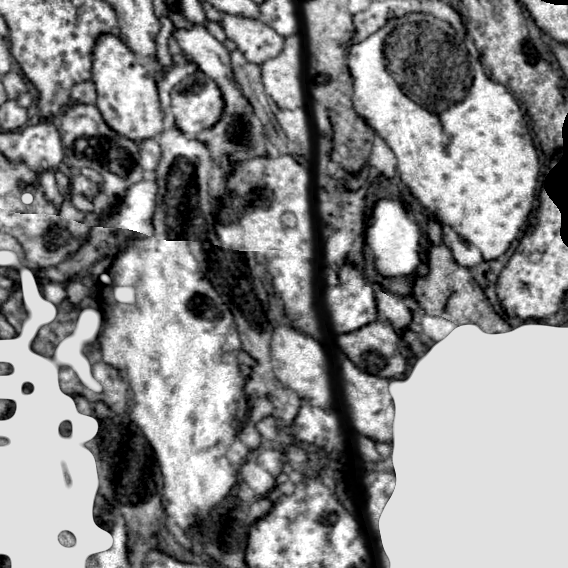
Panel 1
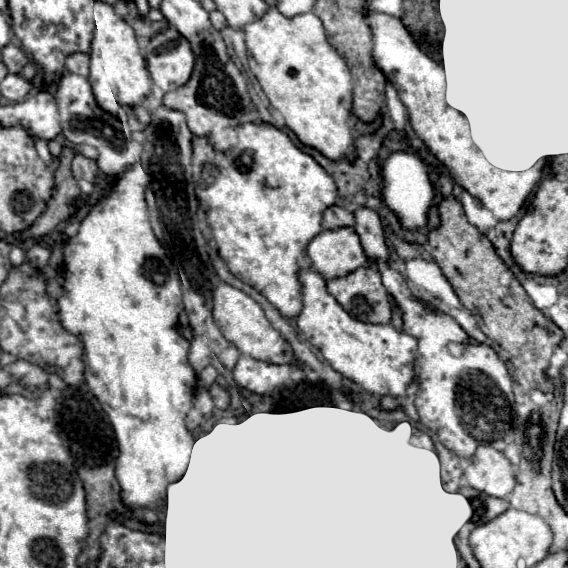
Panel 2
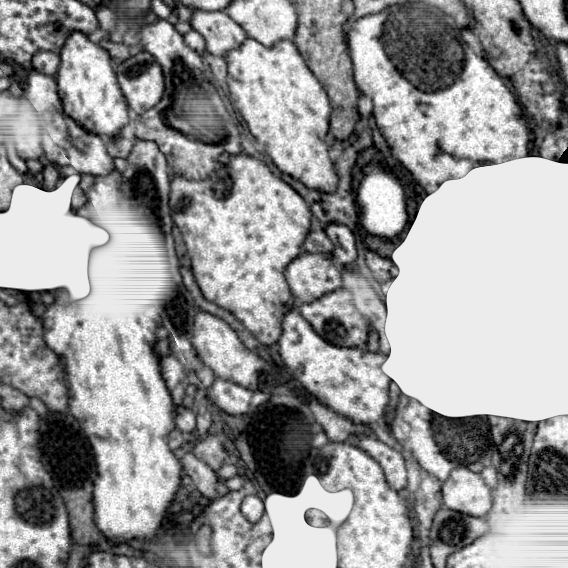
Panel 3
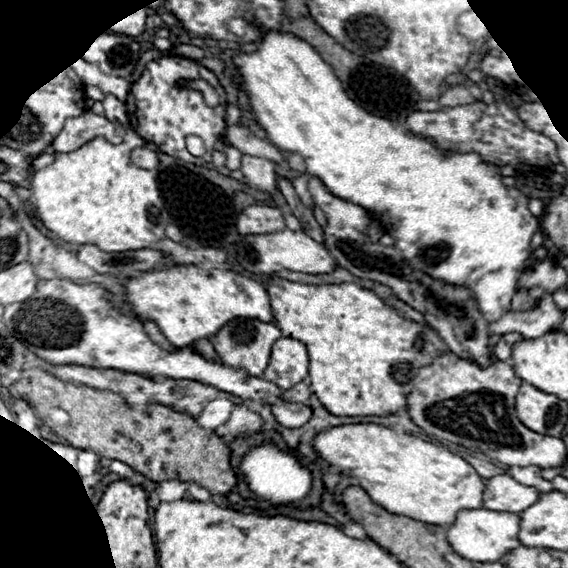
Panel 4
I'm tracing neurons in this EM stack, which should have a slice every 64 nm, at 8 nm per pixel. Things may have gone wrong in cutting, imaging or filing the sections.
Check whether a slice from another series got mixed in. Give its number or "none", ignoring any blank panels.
none

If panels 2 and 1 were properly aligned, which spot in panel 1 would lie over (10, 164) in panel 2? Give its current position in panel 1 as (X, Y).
(12, 189)

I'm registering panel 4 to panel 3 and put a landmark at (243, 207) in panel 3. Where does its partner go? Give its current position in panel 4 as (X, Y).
(374, 373)

